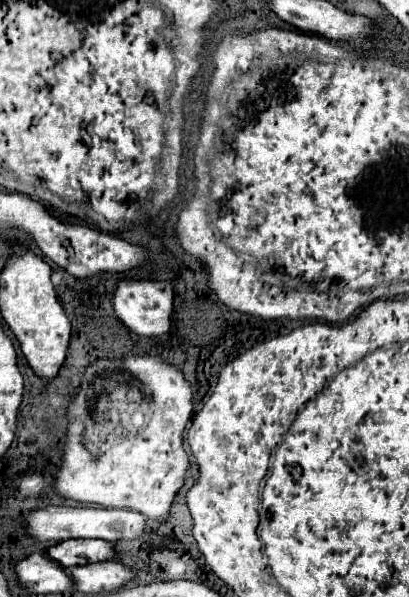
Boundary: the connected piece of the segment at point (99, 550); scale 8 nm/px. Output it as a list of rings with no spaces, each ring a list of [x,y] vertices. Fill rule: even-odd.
[[[68,539],[46,549],[46,555],[50,555],[50,559],[54,559],[60,567],[68,569],[74,565],[112,559],[114,545],[102,539]]]

